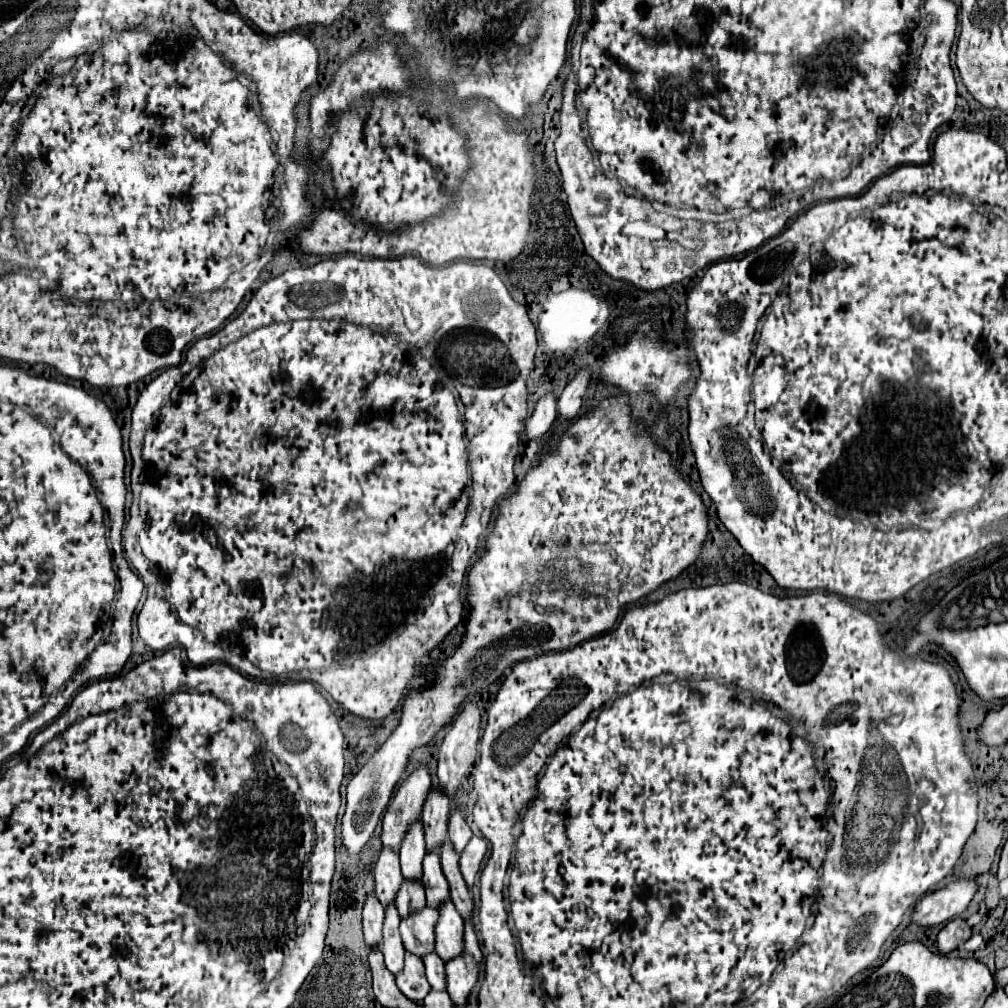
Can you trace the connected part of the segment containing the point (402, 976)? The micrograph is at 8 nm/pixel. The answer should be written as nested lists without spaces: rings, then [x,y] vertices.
[[[405,953],[405,969],[397,975],[397,987],[413,1003],[421,1003],[429,993],[431,987],[425,979],[425,967],[417,955]]]

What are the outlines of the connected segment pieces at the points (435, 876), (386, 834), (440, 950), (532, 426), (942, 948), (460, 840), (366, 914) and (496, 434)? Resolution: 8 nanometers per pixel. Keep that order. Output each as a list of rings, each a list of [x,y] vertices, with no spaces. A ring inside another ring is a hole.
[[[427,853],[423,861],[423,883],[425,883],[425,893],[427,893],[427,905],[437,909],[437,903],[441,899],[449,899],[449,885],[447,879],[441,871],[441,861],[439,855]]]
[[[415,767],[405,783],[399,785],[385,811],[381,831],[381,843],[385,847],[391,847],[393,851],[401,849],[401,839],[405,839],[405,831],[409,831],[413,823],[421,821],[421,809],[427,801],[429,791],[431,777],[427,767]]]
[[[447,901],[439,907],[439,923],[437,923],[437,955],[449,963],[451,957],[461,955],[463,943],[463,919],[457,913],[453,901]]]
[[[547,393],[539,399],[533,415],[527,419],[527,437],[529,439],[541,439],[553,425],[557,417],[557,399],[553,393]]]
[[[963,919],[949,921],[937,935],[937,949],[941,955],[947,955],[955,951],[961,943],[965,943],[971,937],[971,929]]]
[[[453,811],[449,815],[449,841],[453,843],[453,849],[461,855],[461,851],[467,847],[469,839],[471,839],[471,829],[465,823],[465,819],[461,817],[459,811]]]
[[[371,893],[363,907],[363,935],[365,935],[365,945],[369,951],[379,949],[383,919],[385,919],[385,909],[377,901],[375,893]]]
[[[343,255],[339,259],[325,259],[307,269],[285,271],[283,275],[263,283],[237,319],[227,323],[219,333],[199,339],[189,349],[187,361],[183,365],[163,371],[143,389],[133,409],[129,441],[129,449],[133,455],[133,505],[129,509],[131,519],[122,531],[123,547],[126,559],[145,585],[159,580],[161,595],[167,595],[167,601],[162,599],[151,603],[147,599],[143,605],[137,617],[141,639],[151,649],[181,645],[187,649],[189,661],[193,665],[223,661],[225,657],[225,663],[237,667],[243,675],[249,677],[313,681],[333,697],[336,703],[334,713],[349,711],[348,713],[365,719],[383,719],[393,713],[405,697],[405,689],[415,675],[417,661],[429,655],[443,641],[443,637],[461,623],[463,605],[459,601],[459,591],[471,565],[471,557],[485,537],[493,507],[503,499],[503,495],[515,481],[513,463],[519,453],[519,433],[523,431],[523,421],[527,415],[527,387],[523,381],[527,381],[533,369],[536,349],[536,328],[527,315],[527,309],[513,301],[497,273],[481,263],[453,263],[431,267],[423,265],[415,257],[363,259],[355,255]],[[441,381],[457,391],[459,401],[463,403],[461,419],[455,393]]]

